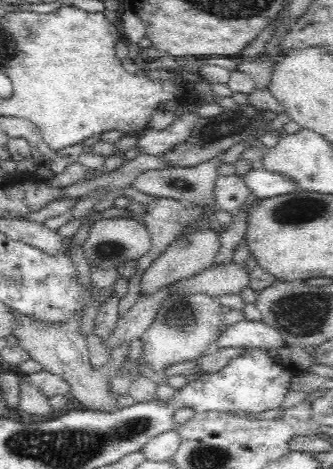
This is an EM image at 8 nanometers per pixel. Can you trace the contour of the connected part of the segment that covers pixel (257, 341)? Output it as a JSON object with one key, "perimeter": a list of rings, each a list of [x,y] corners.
{"perimeter":[[[240,320],[229,325],[217,339],[216,346],[276,349],[287,346],[281,333],[262,320]]]}

